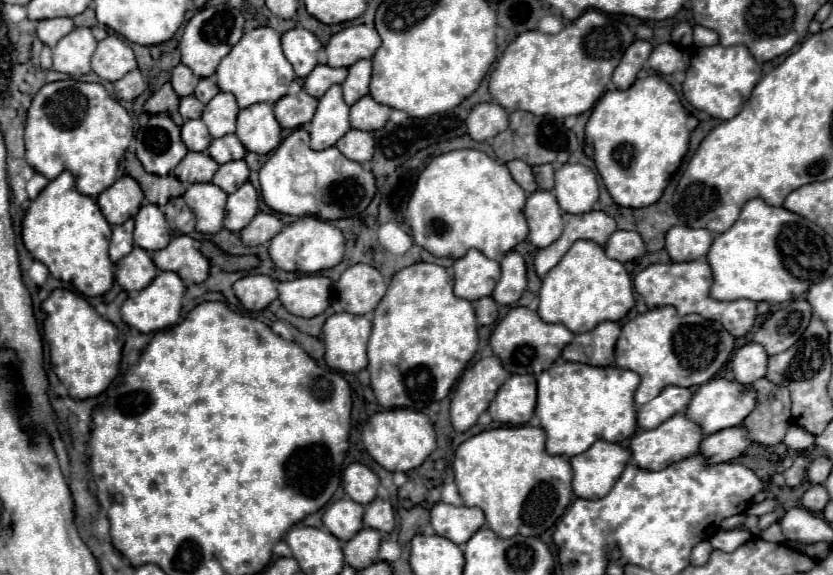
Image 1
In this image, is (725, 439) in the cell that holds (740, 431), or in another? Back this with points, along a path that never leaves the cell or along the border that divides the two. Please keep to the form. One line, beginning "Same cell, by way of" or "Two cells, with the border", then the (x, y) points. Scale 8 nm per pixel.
Same cell, by way of (732, 439)

